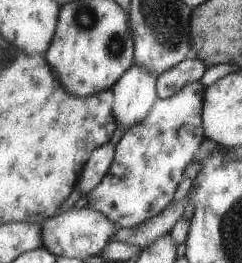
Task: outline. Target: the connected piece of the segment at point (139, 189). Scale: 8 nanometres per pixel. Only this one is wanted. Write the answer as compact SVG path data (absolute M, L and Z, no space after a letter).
M201 80L188 83L167 99L158 99L147 117L119 140L107 175L85 197L88 207L103 213L118 228L131 228L160 214L173 200L185 166L205 139L204 89Z

